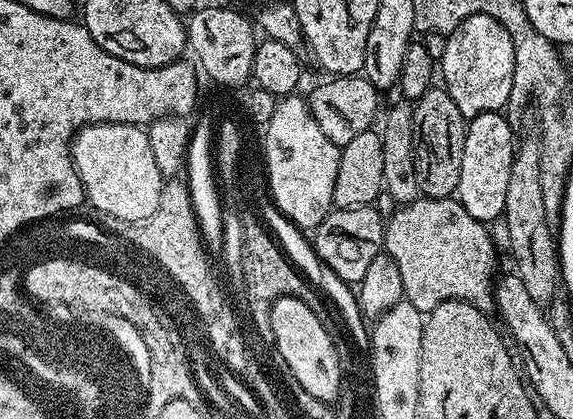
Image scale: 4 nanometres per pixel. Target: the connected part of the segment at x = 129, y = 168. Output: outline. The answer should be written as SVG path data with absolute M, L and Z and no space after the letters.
M93 123L90 127L80 127L73 140L73 158L86 202L101 213L121 217L121 221L141 221L141 217L149 217L157 210L165 176L157 169L157 161L153 161L153 149L149 149L149 137L142 126L134 123Z

